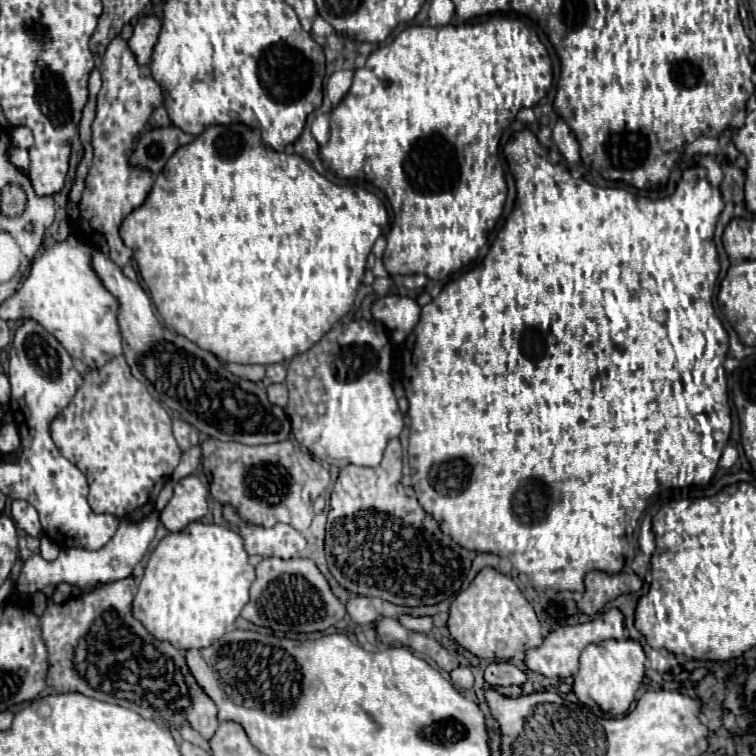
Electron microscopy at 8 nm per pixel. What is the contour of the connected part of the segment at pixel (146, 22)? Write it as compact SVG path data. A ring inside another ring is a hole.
M144 16L134 24L134 34L128 40L130 50L136 54L140 64L148 64L154 44L160 34L160 18L158 16Z

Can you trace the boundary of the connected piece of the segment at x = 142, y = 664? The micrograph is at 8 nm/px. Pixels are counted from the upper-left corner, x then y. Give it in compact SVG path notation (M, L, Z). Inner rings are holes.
M134 576L130 578L122 578L118 582L110 582L110 584L98 584L94 586L90 592L82 592L80 588L76 586L70 586L70 584L58 584L54 588L54 592L48 596L46 600L46 610L44 614L40 616L40 624L42 624L42 642L46 642L46 648L48 648L48 674L46 674L46 684L54 690L54 692L80 692L80 694L86 694L90 698L98 698L102 702L114 702L118 706L124 706L128 710L134 710L136 714L140 714L142 718L150 718L154 722L158 722L158 726L162 728L180 728L182 724L190 724L196 732L200 732L206 740L210 740L214 736L214 732L218 730L220 722L216 718L216 704L204 694L204 690L198 686L198 682L194 682L194 676L190 674L188 666L186 666L186 658L182 652L178 652L172 644L168 642L160 642L156 640L154 636L150 636L146 632L146 628L132 616L132 590L134 590Z

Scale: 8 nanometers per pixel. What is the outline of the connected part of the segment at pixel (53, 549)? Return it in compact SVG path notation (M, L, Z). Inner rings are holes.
M42 536L42 540L40 540L40 554L42 554L42 558L54 560L54 558L58 558L58 552L60 552L60 548L54 542L50 542L46 536Z

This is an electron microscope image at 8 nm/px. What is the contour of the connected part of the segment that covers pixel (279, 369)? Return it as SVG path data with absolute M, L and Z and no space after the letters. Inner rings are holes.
M270 364L270 366L266 366L266 376L262 382L268 386L274 382L284 382L284 378L286 378L284 364Z

